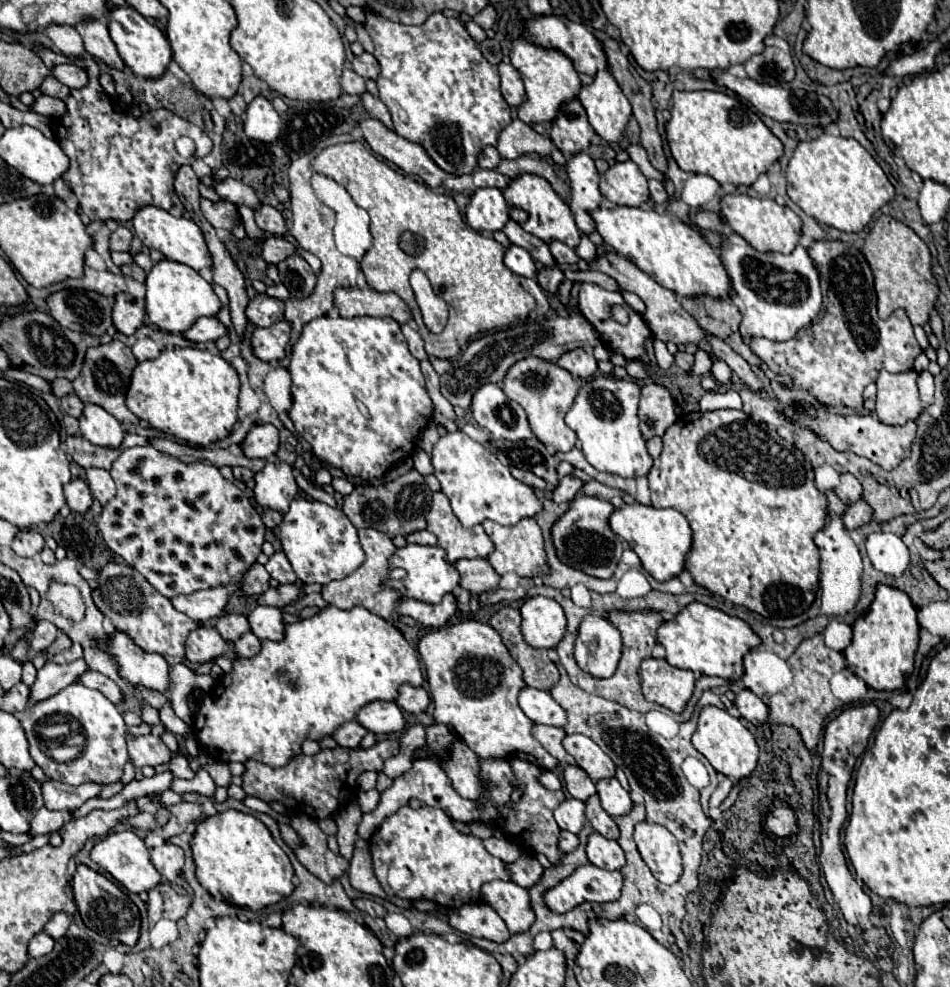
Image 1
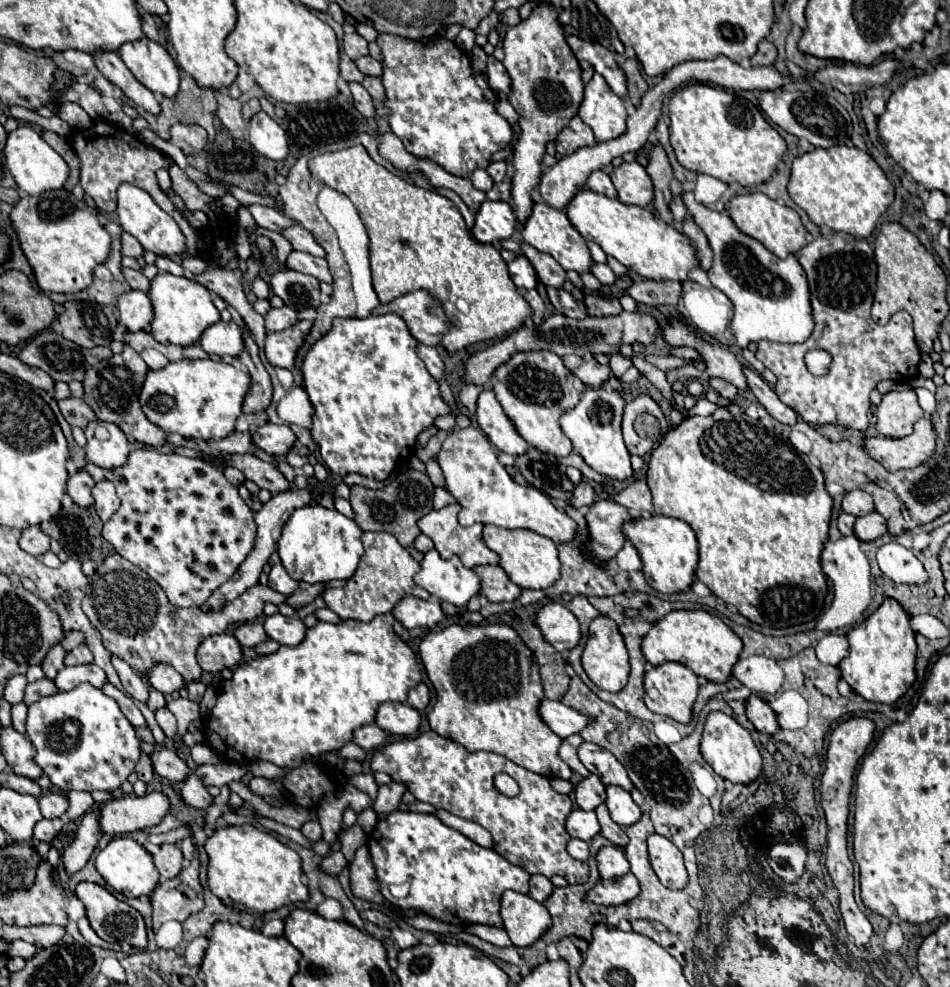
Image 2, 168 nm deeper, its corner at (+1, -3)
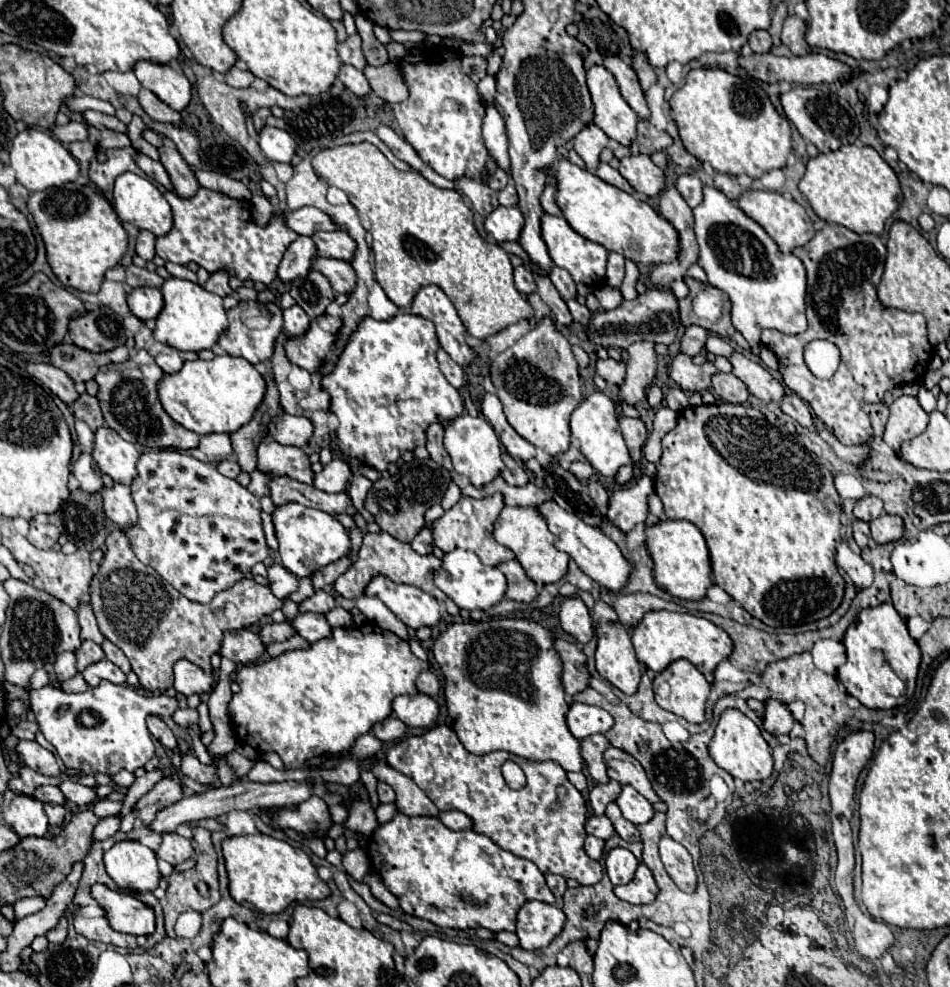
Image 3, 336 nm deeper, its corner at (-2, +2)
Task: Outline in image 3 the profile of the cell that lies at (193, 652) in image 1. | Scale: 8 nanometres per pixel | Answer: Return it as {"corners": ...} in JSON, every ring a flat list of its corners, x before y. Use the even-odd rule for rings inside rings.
{"corners":[[237,629,237,631,225,631,219,655,227,657,235,663,251,663,263,655,265,647,257,633,249,629]]}

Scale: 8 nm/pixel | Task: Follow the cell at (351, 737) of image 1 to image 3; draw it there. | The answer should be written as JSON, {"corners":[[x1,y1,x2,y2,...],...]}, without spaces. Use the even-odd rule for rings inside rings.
{"corners":[[389,715,385,721,375,723,373,729,371,729,371,733,373,733,379,741,383,741,383,743,391,743,391,741,397,741,397,739,405,737,407,727,405,727,405,723,401,723,395,715]]}

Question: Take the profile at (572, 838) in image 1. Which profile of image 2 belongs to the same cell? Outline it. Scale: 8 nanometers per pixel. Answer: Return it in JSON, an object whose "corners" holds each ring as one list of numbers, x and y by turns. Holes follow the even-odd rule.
{"corners":[[572,838,572,840,568,842,568,854,570,854,572,858,580,860,580,862,588,862,588,856,590,856,588,848,590,848,590,844,584,842,584,840,580,840,580,838]]}

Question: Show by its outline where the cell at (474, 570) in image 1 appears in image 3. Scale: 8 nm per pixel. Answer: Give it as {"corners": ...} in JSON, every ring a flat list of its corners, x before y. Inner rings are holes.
{"corners":[[513,559,513,561,505,561,497,565,499,571,503,571,503,575,507,577,507,591,505,597,513,599,513,601,525,601,531,603,537,595,537,587,535,583,531,583,523,571,523,567]]}

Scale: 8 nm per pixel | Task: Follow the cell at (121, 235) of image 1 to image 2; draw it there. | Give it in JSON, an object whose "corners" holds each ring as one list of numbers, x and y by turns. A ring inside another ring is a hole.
{"corners":[[122,232,122,254,132,256,132,258,140,258,140,256,144,256,144,248,132,234]]}

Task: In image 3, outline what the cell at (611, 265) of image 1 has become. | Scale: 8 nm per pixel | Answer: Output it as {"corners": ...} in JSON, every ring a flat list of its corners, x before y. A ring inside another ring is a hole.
{"corners":[[735,351,729,355,729,363,733,365,733,375,739,377,749,393,761,401,781,401,785,389,783,385,757,361,757,359,749,359,745,353]]}

